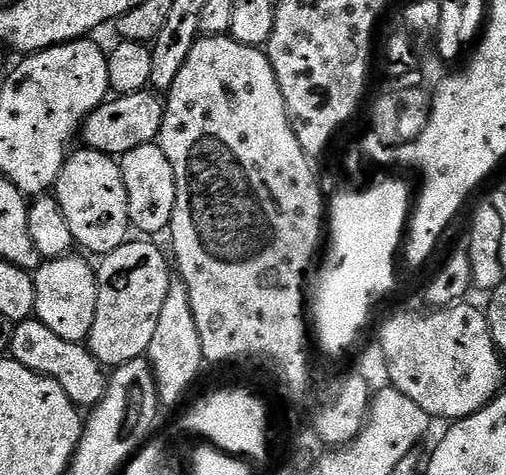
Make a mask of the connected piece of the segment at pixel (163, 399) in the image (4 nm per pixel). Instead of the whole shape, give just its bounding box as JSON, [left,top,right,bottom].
[145,280,205,407]

